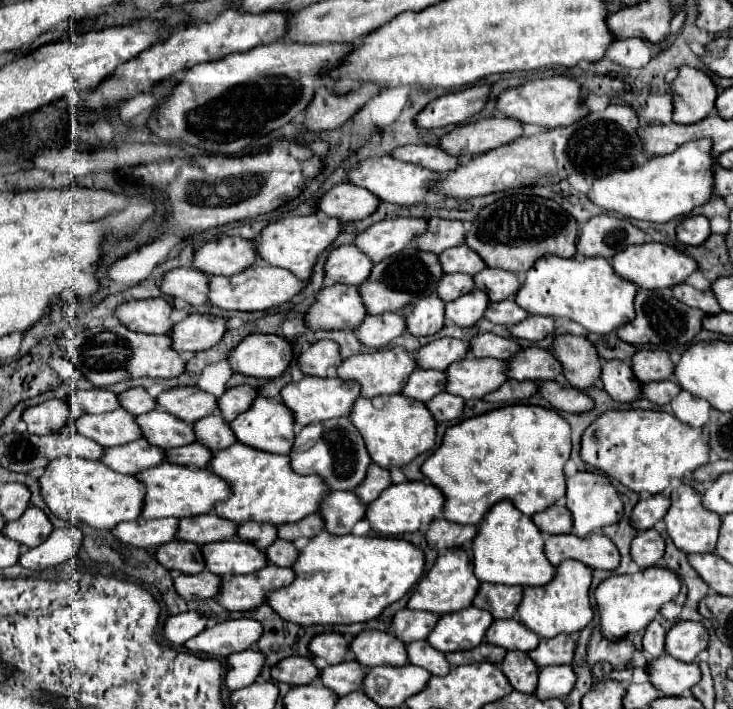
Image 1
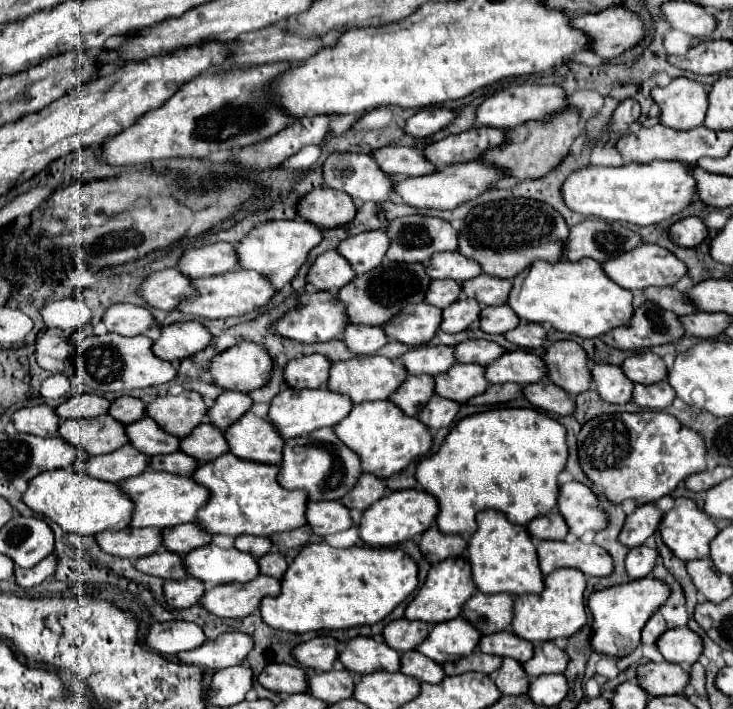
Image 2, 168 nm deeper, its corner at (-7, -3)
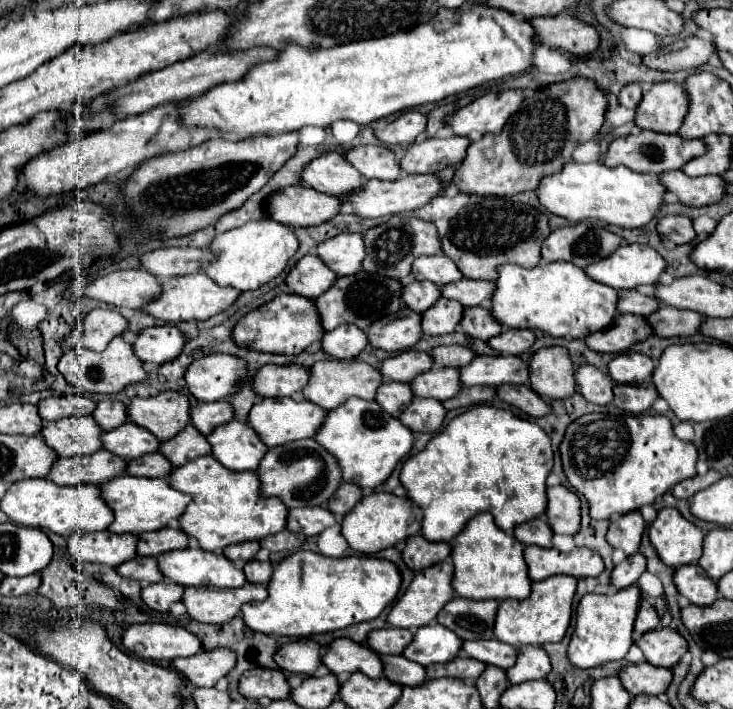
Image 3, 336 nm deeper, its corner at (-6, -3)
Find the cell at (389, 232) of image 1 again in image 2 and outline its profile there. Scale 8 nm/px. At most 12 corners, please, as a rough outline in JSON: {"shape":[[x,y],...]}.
{"shape":[[388,235],[344,239],[336,251],[362,275],[382,263]]}

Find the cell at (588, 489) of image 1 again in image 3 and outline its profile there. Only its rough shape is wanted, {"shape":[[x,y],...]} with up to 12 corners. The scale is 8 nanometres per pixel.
{"shape":[[565,485],[547,489],[555,533],[581,531],[581,501]]}

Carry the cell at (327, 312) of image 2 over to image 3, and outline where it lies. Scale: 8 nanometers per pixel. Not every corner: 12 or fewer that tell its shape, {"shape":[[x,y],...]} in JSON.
{"shape":[[287,293],[245,315],[239,345],[297,355],[325,329],[315,301]]}

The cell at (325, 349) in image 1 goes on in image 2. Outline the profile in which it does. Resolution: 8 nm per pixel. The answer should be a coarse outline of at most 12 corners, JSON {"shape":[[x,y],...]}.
{"shape":[[324,355],[292,359],[284,381],[292,389],[318,389],[330,361]]}

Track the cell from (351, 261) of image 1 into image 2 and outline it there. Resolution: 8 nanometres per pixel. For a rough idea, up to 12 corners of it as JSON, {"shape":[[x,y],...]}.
{"shape":[[334,251],[316,257],[306,281],[336,293],[354,277]]}

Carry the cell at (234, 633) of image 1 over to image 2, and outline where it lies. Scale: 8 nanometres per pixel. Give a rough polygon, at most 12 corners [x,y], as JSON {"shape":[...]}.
{"shape":[[224,633],[178,653],[186,665],[214,671],[240,665],[252,637]]}

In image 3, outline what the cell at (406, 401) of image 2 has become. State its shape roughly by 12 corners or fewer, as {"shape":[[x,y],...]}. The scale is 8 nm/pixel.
{"shape":[[383,383],[375,401],[399,417],[413,401],[409,383]]}

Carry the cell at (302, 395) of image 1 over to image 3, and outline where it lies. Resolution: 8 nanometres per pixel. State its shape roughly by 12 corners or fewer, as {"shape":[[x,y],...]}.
{"shape":[[291,397],[263,399],[249,425],[267,447],[313,437],[327,411]]}

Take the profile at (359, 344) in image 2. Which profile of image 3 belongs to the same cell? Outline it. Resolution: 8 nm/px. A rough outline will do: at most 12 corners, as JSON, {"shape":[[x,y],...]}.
{"shape":[[353,323],[327,331],[323,351],[355,359],[367,345],[367,333]]}

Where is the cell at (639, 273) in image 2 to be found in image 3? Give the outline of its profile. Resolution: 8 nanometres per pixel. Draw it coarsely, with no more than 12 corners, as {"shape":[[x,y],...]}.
{"shape":[[621,245],[589,265],[615,289],[659,283],[665,259],[649,245]]}

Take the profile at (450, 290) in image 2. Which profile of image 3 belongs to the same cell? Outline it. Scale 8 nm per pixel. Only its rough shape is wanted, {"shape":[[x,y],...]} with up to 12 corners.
{"shape":[[411,281],[405,305],[425,313],[441,297],[431,281]]}

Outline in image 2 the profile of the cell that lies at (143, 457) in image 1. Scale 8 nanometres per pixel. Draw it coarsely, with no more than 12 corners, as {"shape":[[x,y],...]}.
{"shape":[[132,445],[78,459],[84,475],[120,483],[142,473],[148,457]]}

